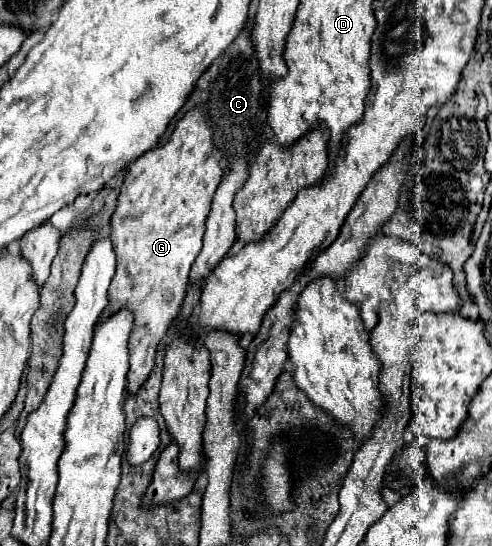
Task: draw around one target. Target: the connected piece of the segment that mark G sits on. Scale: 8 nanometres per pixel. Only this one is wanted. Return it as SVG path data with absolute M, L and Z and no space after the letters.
M199 108L189 110L175 126L169 142L145 152L139 160L129 164L129 174L121 184L121 194L117 208L111 216L111 244L117 254L117 272L109 286L109 304L101 314L101 320L111 318L119 310L129 310L133 314L133 330L129 338L129 360L131 368L127 372L127 394L135 394L147 380L159 342L165 338L169 326L177 318L185 290L189 284L191 264L201 252L205 220L211 210L213 194L223 178L219 164L219 152L211 152L211 128L203 120Z

